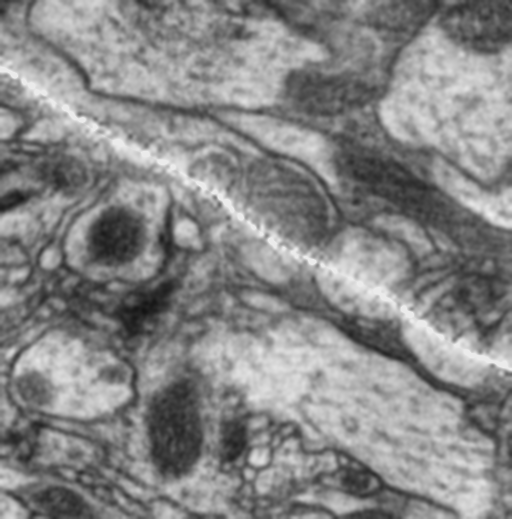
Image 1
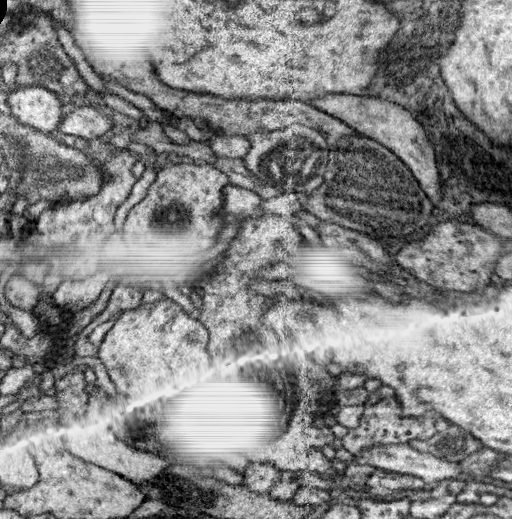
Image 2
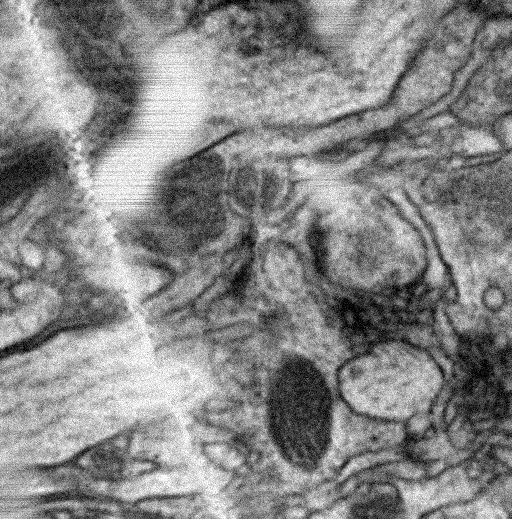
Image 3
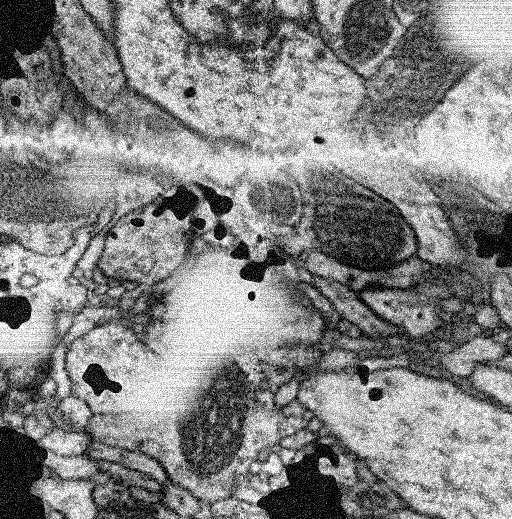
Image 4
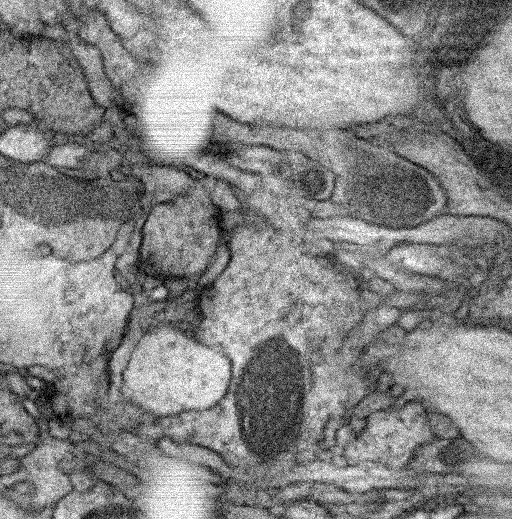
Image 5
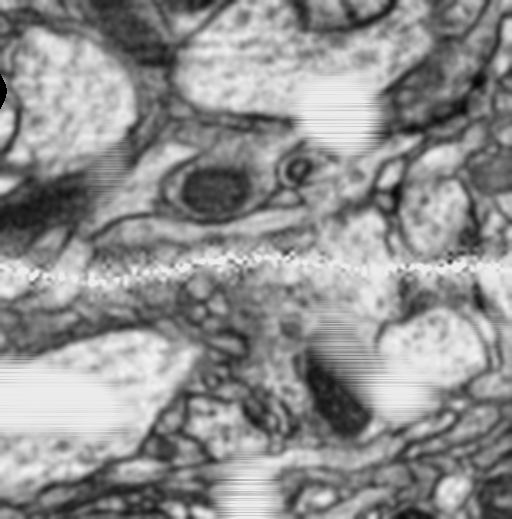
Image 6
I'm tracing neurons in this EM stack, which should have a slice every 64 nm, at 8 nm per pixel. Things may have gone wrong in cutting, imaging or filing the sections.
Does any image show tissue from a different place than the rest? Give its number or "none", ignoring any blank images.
none

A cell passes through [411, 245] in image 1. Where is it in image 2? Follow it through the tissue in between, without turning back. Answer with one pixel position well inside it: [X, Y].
[498, 219]

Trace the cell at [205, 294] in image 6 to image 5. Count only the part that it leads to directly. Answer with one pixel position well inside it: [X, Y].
[370, 299]

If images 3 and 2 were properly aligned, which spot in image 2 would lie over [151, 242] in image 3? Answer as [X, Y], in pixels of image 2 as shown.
[408, 228]

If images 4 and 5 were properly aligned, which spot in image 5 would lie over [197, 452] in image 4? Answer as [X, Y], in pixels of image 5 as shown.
[258, 440]

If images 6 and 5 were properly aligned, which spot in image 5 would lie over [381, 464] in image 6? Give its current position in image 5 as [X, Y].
[236, 484]

